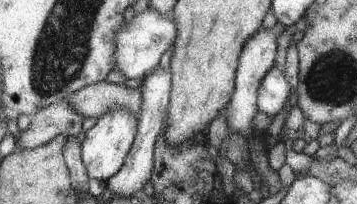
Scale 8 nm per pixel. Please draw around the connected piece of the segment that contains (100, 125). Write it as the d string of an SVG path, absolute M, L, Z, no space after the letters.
M125 108L109 110L97 118L93 127L86 131L80 143L80 154L89 179L104 184L109 178L120 171L136 137L138 119Z

